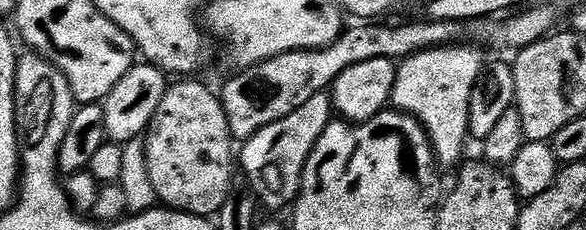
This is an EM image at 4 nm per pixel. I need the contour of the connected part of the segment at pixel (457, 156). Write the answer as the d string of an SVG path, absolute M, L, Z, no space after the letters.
M464 42L418 52L402 61L395 74L391 104L412 116L427 131L435 159L444 169L454 169L464 159L463 147L469 144L471 135L469 102L473 98L473 86L477 86L477 78L485 67L482 54L471 47L475 46Z

